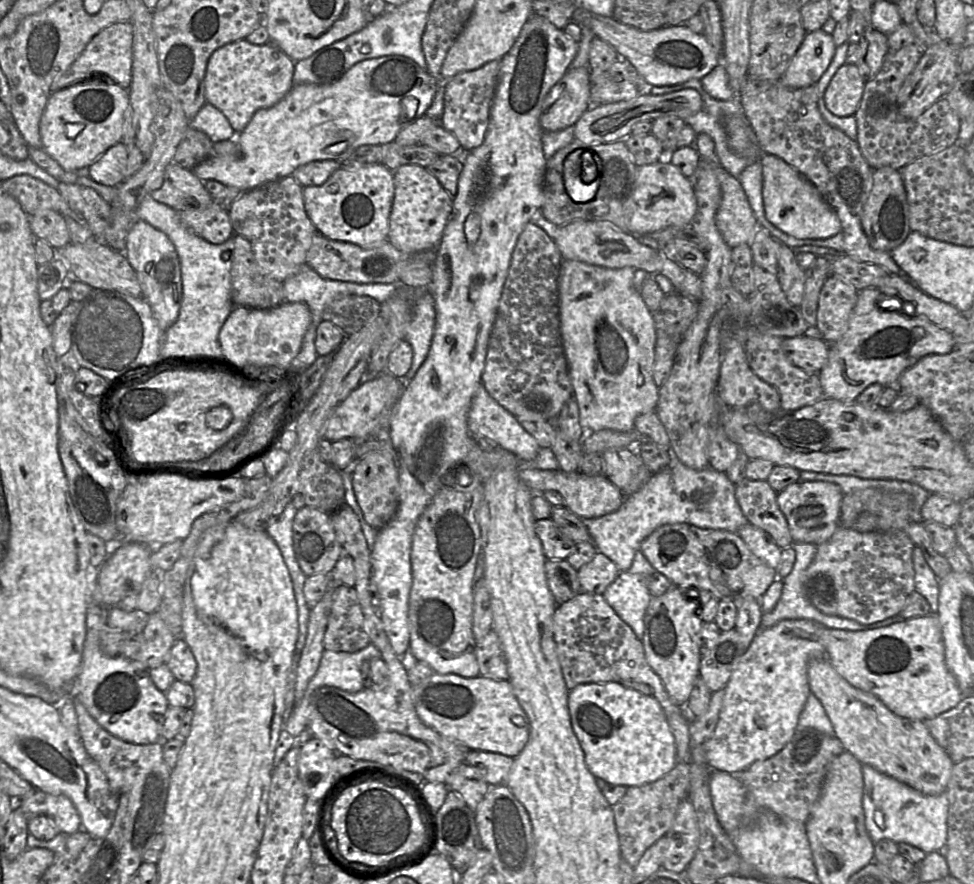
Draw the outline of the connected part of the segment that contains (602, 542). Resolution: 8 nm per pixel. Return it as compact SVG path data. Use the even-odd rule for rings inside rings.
M669 449L669 452L668 466L651 475L636 493L627 496L618 510L583 520L597 551L613 561L620 572L631 567L642 542L660 526L687 523L699 528L737 533L739 528L749 523L737 503L735 485L725 472L709 466L694 470L685 466L673 450Z

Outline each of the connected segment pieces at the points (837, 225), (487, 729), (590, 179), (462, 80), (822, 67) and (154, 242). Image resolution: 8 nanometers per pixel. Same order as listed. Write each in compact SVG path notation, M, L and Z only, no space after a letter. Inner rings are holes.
M763 154L758 161L762 164L764 214L772 225L782 232L800 239L830 238L841 232L841 222L835 211L814 185L794 167L770 154Z
M435 673L412 686L413 703L420 720L442 736L470 750L517 757L530 738L530 721L508 680L484 676L465 678Z
M586 148L572 152L564 161L564 185L568 195L575 202L592 200L599 188L599 167L596 170L589 168L591 154Z
M493 60L475 70L461 72L450 79L444 79L444 111L440 124L455 135L465 152L477 148L485 139L499 72L500 60Z
M822 28L807 33L781 83L793 89L815 85L829 67L836 49L832 34Z
M136 220L126 237L125 256L136 272L142 297L165 331L178 318L182 300L181 269L174 244L164 232L143 220Z

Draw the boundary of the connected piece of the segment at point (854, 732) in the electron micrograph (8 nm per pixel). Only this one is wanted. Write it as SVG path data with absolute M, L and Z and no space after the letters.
M827 658L812 659L807 674L811 693L822 704L833 726L835 736L840 740L845 751L851 753L862 765L869 765L924 795L936 796L947 790L954 762L934 740L923 721L897 716L874 695L853 687L837 673Z

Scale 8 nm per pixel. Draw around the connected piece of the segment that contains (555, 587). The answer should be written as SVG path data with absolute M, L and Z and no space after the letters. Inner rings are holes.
M547 560L545 574L557 605L573 599L583 591L577 571L567 560Z

